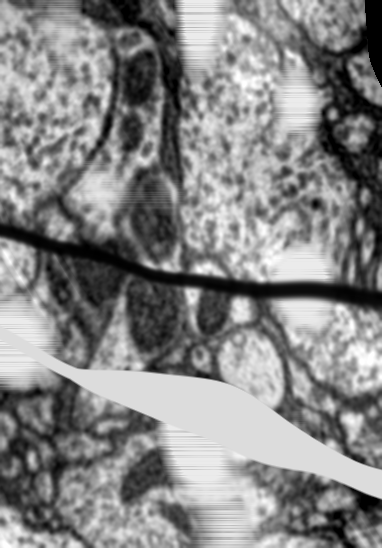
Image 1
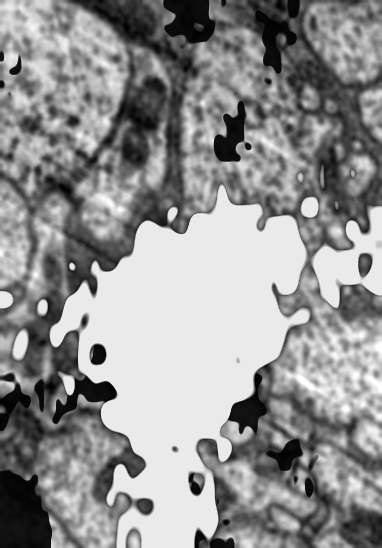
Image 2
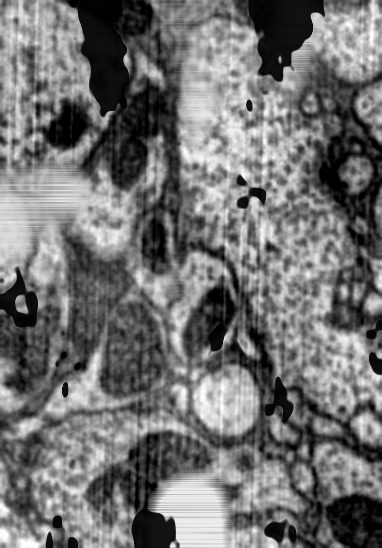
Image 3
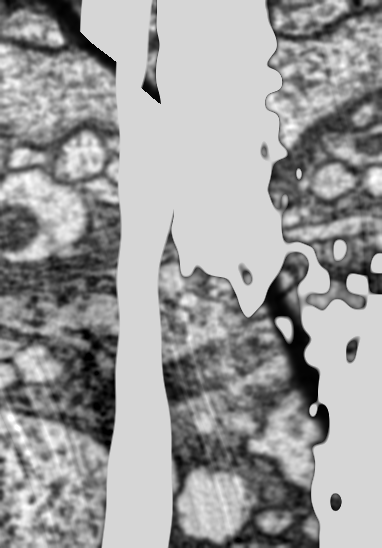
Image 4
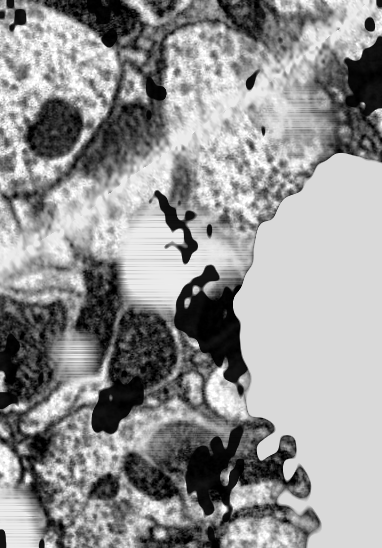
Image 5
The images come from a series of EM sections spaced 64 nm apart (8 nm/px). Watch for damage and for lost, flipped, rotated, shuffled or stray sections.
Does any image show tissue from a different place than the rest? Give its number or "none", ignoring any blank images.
4

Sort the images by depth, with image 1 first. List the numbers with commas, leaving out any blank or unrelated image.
1, 2, 3, 5

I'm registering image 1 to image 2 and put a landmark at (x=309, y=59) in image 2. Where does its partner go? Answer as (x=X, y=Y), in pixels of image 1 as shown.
(x=290, y=29)

